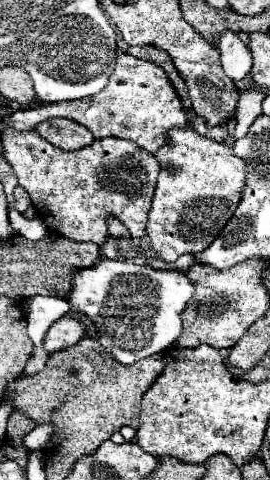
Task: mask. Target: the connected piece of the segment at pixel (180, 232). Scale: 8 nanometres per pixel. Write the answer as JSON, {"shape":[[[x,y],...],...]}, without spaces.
{"shape":[[[193,127],[185,129],[169,129],[169,137],[165,145],[155,153],[155,159],[161,165],[159,179],[157,179],[157,189],[155,197],[151,203],[149,211],[149,221],[147,221],[147,237],[151,241],[153,251],[157,253],[159,259],[173,263],[177,257],[185,253],[201,253],[205,251],[213,239],[221,233],[229,217],[237,209],[237,201],[241,199],[241,189],[245,185],[245,161],[241,161],[231,145],[217,143],[213,139],[207,139],[199,133],[193,131]]]}

